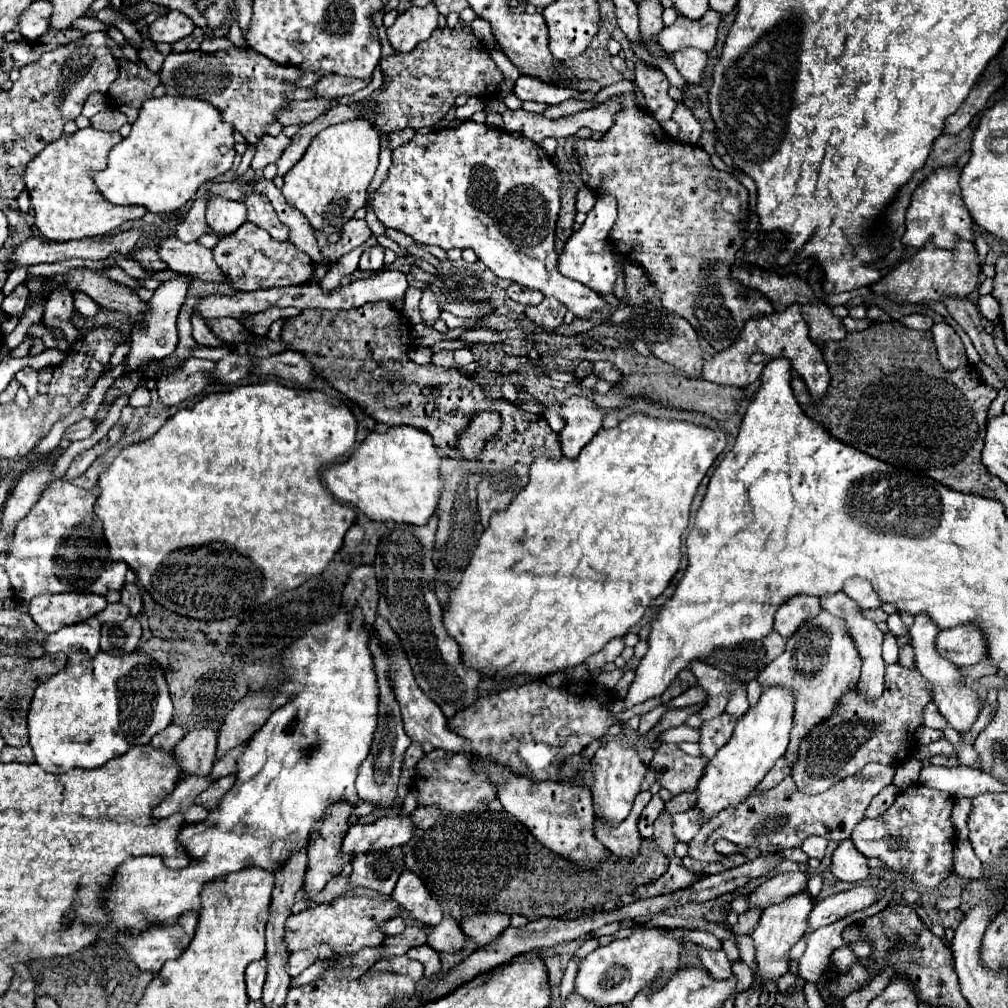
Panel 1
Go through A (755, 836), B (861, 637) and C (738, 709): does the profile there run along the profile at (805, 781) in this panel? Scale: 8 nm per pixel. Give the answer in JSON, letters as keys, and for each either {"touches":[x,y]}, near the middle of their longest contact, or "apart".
{"A":{"touches":[840,779]},"B":{"touches":[880,695]},"C":"apart"}

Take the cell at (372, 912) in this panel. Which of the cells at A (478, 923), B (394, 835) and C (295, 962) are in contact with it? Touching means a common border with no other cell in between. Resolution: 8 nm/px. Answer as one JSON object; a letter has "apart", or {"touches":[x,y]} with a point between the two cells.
{"A":"apart","B":"apart","C":{"touches":[303,949]}}

